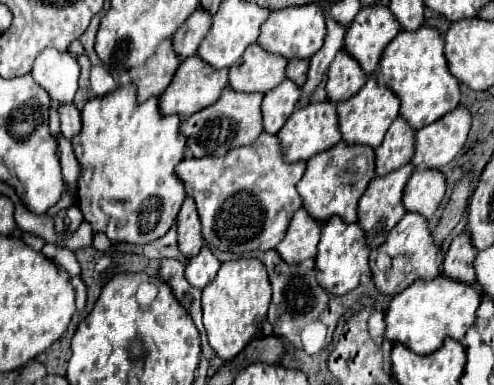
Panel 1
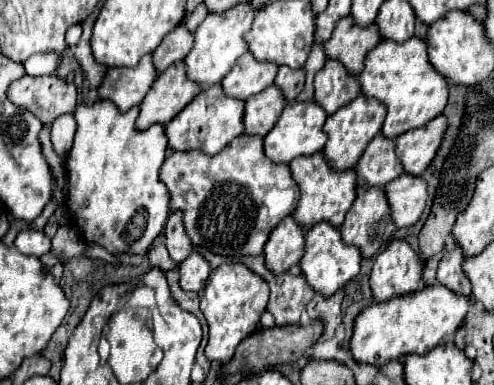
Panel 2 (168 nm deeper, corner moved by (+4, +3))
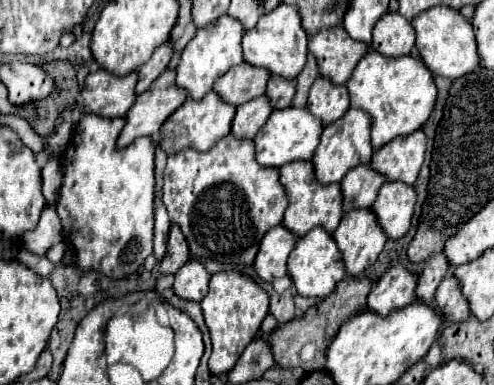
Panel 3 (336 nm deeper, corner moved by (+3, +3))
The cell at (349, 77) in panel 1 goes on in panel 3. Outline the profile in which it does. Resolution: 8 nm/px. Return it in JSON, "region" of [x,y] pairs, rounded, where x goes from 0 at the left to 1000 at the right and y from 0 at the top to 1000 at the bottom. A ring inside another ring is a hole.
{"region":[[[646,200],[626,236],[621,283],[642,309],[650,309],[654,325],[666,325],[666,319],[682,314],[706,283],[702,226],[698,221],[678,221],[662,200]]]}

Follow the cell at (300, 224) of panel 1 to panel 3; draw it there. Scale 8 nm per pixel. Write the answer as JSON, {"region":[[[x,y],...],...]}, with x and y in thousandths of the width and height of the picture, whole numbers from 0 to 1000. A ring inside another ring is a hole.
{"region":[[[577,584],[553,590],[545,605],[536,605],[536,621],[528,626],[524,657],[516,668],[516,704],[532,730],[553,730],[581,714],[581,668],[593,652],[601,626],[601,610],[589,605]]]}

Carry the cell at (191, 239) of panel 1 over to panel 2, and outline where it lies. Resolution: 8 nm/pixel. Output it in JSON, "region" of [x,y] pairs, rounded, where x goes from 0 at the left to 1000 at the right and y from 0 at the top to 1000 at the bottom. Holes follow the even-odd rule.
{"region":[[[344,553],[340,574],[336,574],[336,595],[332,595],[332,616],[336,616],[336,647],[348,668],[352,683],[368,683],[385,657],[389,657],[389,631],[372,600],[364,553]]]}

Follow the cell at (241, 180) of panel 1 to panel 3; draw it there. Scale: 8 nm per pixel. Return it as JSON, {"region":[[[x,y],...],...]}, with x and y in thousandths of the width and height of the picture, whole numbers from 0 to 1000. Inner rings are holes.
{"region":[[[468,345],[439,366],[419,397],[395,387],[374,387],[354,403],[342,403],[338,434],[330,449],[330,522],[342,553],[346,579],[358,579],[383,631],[387,668],[395,673],[431,673],[464,688],[496,683],[508,688],[524,652],[532,610],[573,574],[573,553],[585,532],[577,486],[565,470],[565,439],[524,434],[516,413],[512,361],[480,361]]]}

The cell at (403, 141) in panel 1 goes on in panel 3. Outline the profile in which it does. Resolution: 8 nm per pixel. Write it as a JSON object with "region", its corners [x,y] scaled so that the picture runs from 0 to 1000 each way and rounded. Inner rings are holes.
{"region":[[[751,423],[723,429],[690,470],[694,543],[711,548],[719,538],[751,538],[775,475],[783,475],[783,460],[759,444]]]}

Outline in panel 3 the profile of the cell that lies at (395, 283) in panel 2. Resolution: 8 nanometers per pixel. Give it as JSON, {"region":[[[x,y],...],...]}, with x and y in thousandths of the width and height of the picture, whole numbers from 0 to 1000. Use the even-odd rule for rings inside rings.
{"region":[[[796,673],[783,704],[771,714],[743,777],[743,803],[783,818],[796,803],[820,797],[840,782],[844,714],[820,699],[804,673]]]}

